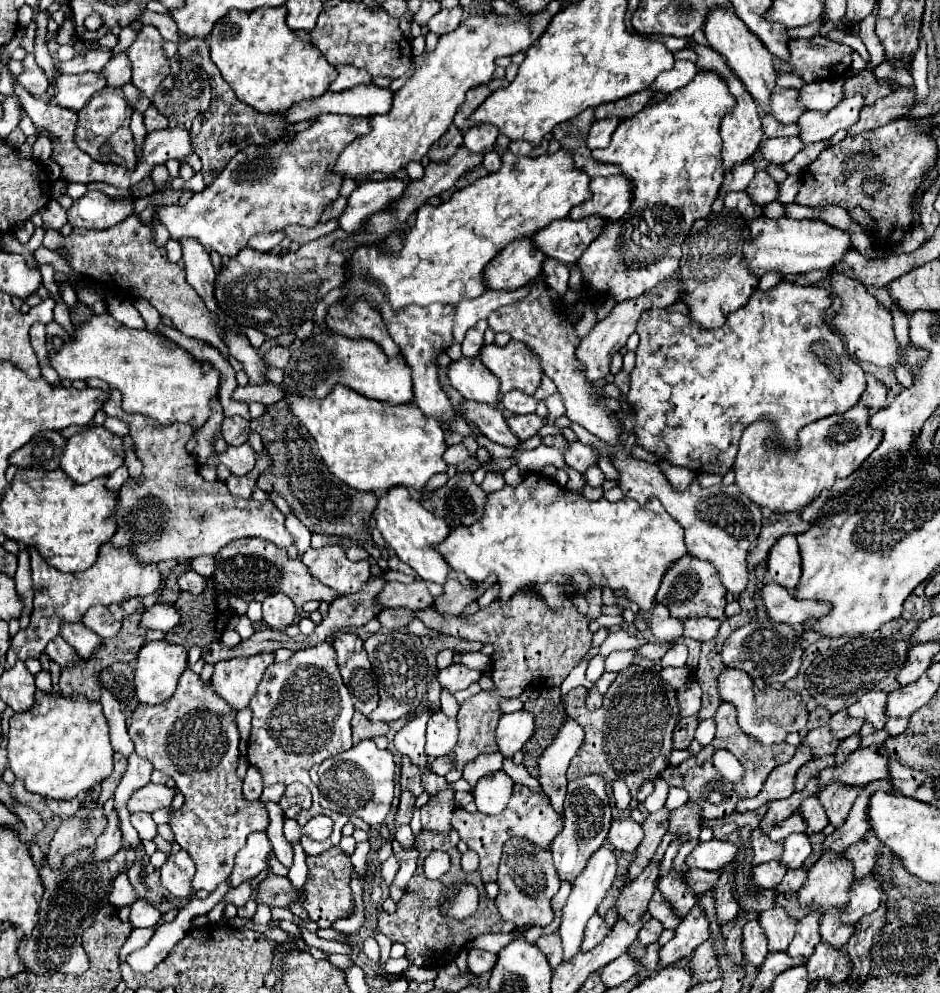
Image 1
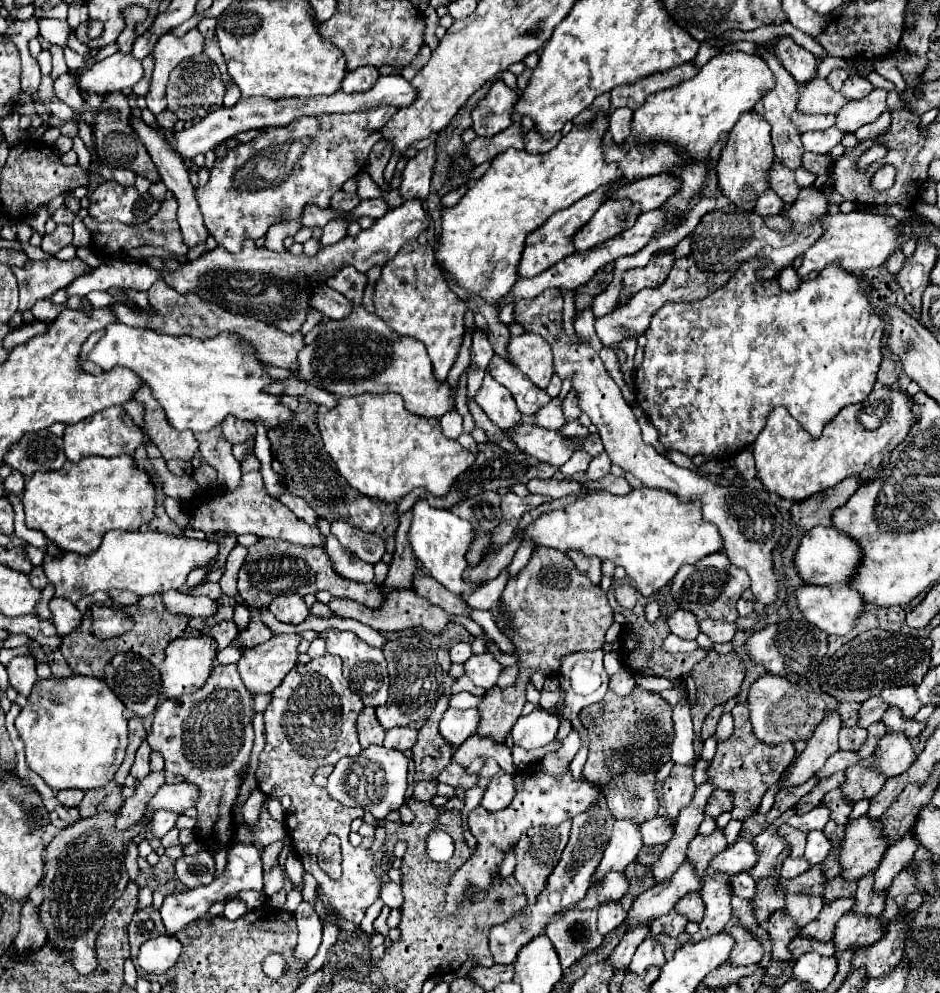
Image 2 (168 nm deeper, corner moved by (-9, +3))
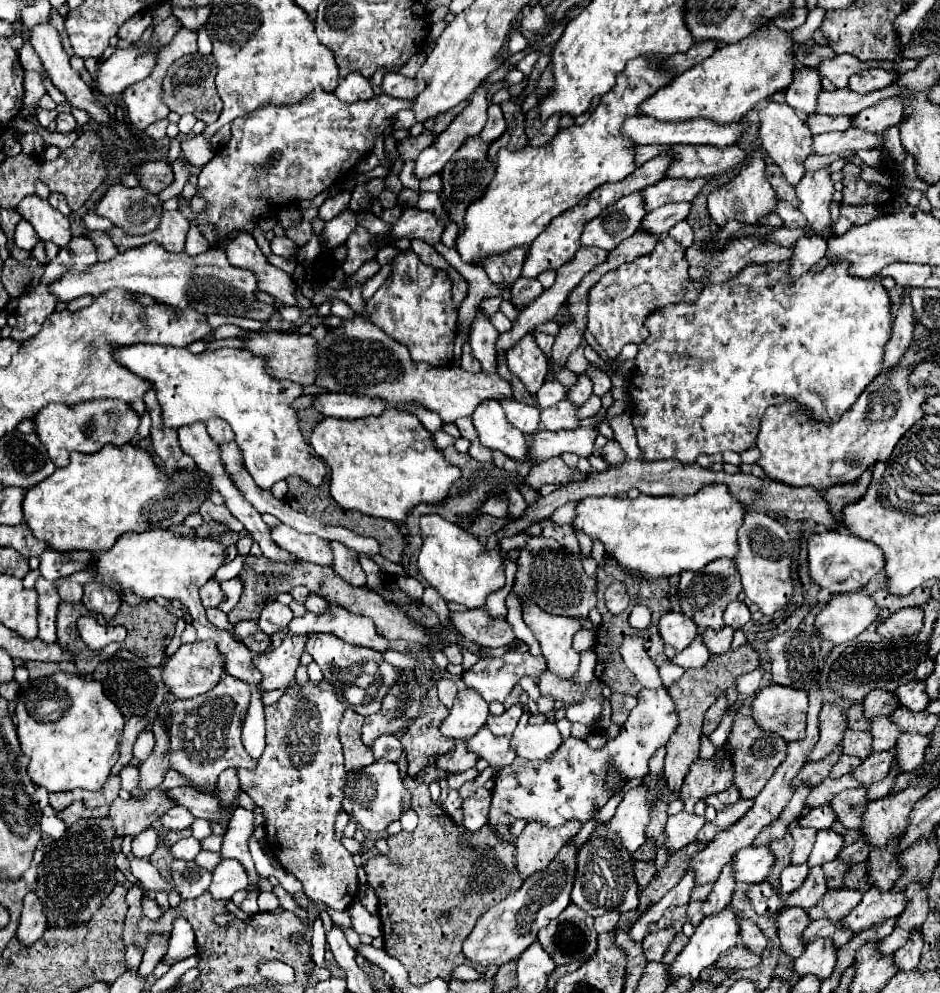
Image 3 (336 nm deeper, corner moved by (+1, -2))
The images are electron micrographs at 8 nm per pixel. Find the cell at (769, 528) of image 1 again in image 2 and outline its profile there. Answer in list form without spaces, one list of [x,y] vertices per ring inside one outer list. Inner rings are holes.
[[[851,476],[839,482],[839,486],[835,488],[827,488],[819,494],[813,494],[811,498],[795,502],[791,508],[791,520],[803,530],[811,530],[815,526],[831,526],[833,510],[843,506],[859,486],[861,486],[861,478]]]

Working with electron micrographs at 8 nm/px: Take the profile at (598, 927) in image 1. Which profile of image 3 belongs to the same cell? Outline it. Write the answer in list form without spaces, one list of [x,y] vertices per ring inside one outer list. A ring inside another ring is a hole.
[[[609,911],[607,915],[601,915],[595,919],[595,931],[597,933],[607,933],[607,931],[613,931],[615,925],[619,921],[619,913],[617,911]]]

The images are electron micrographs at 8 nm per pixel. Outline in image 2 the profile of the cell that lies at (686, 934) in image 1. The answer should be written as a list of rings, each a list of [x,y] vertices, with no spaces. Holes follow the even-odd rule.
[[[713,872],[703,880],[701,898],[705,902],[705,918],[699,924],[699,932],[693,940],[705,938],[707,934],[719,932],[731,920],[731,876],[723,872]]]

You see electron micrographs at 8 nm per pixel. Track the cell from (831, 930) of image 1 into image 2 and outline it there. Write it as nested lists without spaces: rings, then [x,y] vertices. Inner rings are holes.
[[[873,872],[861,878],[855,894],[855,906],[851,912],[855,914],[867,914],[867,916],[877,916],[885,908],[885,898],[887,890],[875,890],[873,888]]]

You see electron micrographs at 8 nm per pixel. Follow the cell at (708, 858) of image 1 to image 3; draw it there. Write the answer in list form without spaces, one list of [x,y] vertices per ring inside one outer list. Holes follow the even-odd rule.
[[[745,847],[733,855],[733,877],[741,885],[761,883],[767,879],[773,865],[773,853],[769,847]]]

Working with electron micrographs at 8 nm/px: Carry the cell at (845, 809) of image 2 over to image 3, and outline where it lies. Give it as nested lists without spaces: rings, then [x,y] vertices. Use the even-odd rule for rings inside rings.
[[[857,787],[857,789],[847,789],[841,791],[839,795],[835,795],[831,799],[831,807],[837,815],[837,821],[841,821],[841,825],[845,829],[857,829],[861,827],[861,813],[867,807],[867,789],[865,787]]]

